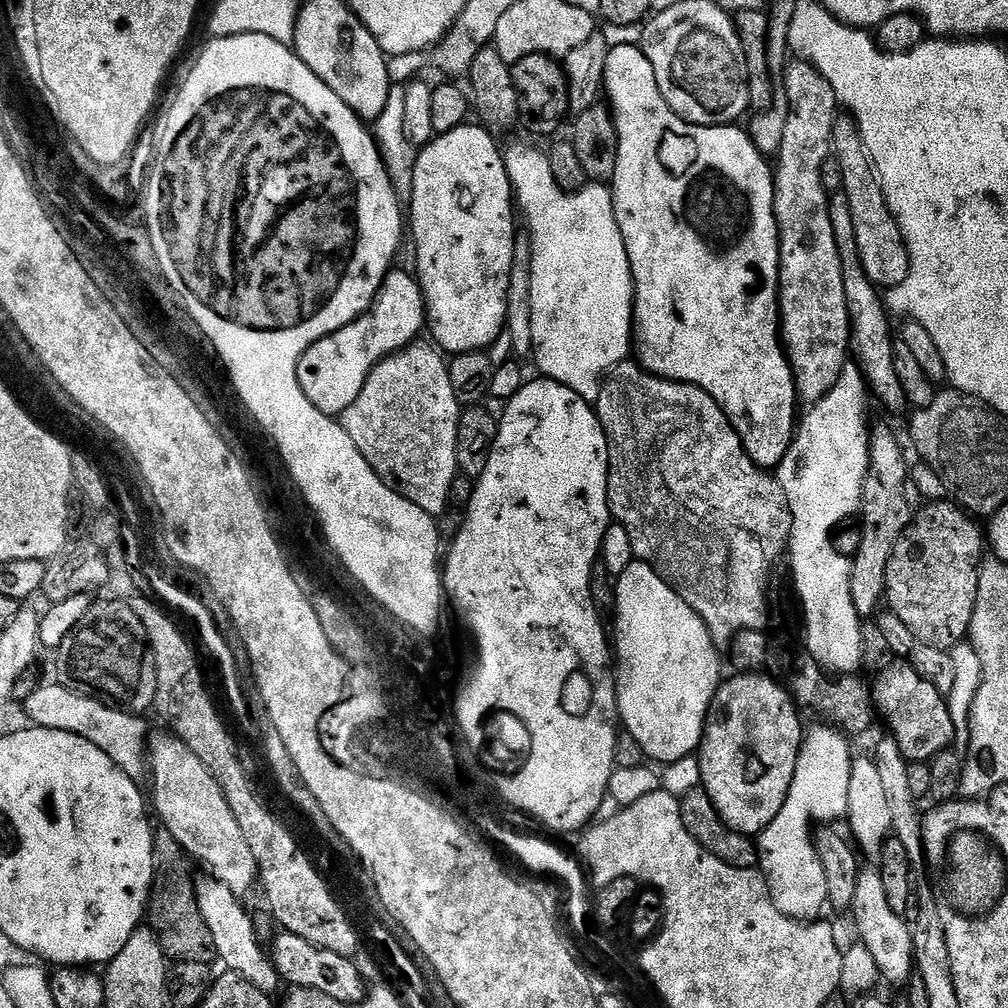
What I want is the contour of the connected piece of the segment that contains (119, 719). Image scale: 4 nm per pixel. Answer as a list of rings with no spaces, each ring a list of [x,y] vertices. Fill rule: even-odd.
[[[59,682],[44,684],[36,688],[28,696],[24,708],[33,725],[37,728],[50,730],[66,730],[66,734],[78,734],[86,738],[86,742],[94,742],[98,750],[102,750],[120,769],[137,782],[145,779],[150,768],[150,756],[146,749],[150,744],[150,731],[143,724],[139,715],[124,711],[123,708],[113,708],[89,696],[78,694],[64,687]]]

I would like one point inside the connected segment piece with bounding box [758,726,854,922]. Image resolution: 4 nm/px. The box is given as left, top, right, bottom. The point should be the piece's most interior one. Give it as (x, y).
(787, 858)

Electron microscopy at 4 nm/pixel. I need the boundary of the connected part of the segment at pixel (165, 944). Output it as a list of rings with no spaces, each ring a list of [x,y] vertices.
[[[157,827],[153,831],[152,841],[154,842],[156,876],[152,880],[152,894],[148,898],[147,923],[156,933],[158,942],[169,961],[176,964],[202,962],[209,966],[215,965],[218,957],[214,937],[211,936],[210,929],[206,927],[202,910],[198,910],[197,877],[192,876],[192,867],[194,867],[192,857],[178,842],[178,838],[170,834],[168,828]]]

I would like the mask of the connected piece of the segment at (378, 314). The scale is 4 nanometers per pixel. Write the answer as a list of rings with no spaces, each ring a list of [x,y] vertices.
[[[393,270],[384,279],[380,293],[364,315],[342,330],[311,344],[298,366],[298,382],[327,416],[339,417],[362,394],[366,378],[372,367],[380,363],[385,356],[407,348],[417,339],[420,331],[426,328],[426,305],[424,291],[420,289],[419,279],[411,271]]]

